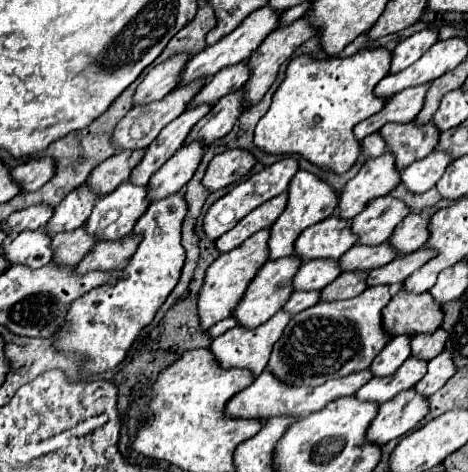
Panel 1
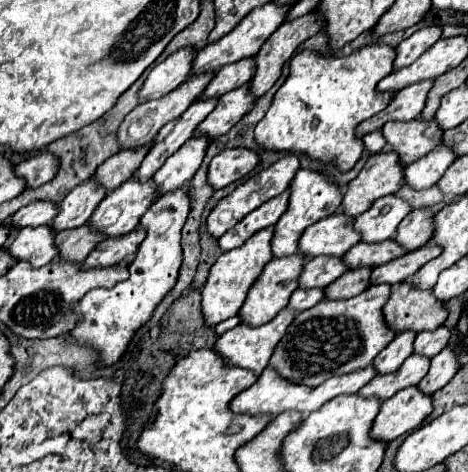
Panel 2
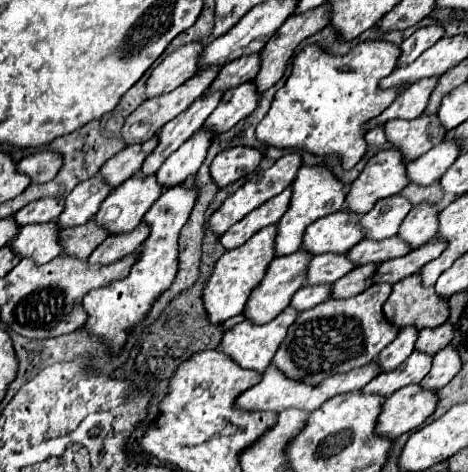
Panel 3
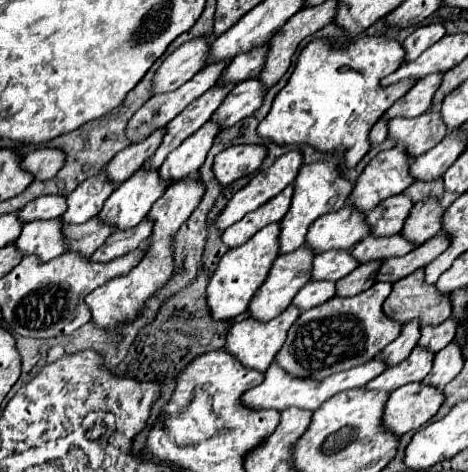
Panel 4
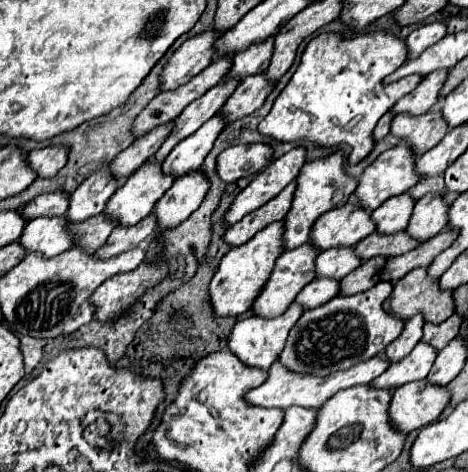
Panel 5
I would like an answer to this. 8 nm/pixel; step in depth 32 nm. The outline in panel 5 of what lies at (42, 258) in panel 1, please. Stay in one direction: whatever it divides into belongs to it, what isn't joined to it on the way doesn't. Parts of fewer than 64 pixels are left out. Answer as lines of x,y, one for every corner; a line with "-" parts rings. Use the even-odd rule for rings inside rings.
38,216
30,220
18,242
26,252
40,252
48,258
74,246
66,216

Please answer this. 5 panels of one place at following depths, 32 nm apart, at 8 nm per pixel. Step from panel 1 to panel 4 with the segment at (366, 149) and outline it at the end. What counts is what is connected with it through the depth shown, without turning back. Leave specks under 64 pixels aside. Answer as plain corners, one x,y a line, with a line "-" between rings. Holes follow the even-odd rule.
380,118
370,132
370,140
372,144
380,144
386,140
386,136
388,136
388,118

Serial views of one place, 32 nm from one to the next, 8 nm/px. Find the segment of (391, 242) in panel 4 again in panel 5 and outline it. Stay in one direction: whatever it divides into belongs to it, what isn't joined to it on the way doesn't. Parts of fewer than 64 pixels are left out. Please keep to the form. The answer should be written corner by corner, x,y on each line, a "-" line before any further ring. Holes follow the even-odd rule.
374,232
356,244
356,254
360,254
362,260
370,260
376,254
398,256
408,250
414,250
416,246
418,246
418,240
414,240
406,232
396,232
396,234

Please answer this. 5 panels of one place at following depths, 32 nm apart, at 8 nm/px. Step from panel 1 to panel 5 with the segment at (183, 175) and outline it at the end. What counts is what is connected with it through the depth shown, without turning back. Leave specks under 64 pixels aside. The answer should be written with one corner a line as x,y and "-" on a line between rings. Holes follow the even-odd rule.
216,114
206,124
202,124
192,136
180,140
180,144
176,144
176,148
164,160
164,166
162,166
164,172
182,176
192,170
198,170
224,126
226,126
224,116

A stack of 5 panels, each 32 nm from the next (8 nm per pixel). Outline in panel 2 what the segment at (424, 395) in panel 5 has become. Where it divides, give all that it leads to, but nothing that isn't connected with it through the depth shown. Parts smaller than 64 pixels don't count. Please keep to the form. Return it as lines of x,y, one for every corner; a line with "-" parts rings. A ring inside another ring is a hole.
416,386
402,388
392,398
382,402
380,414
374,420
372,438
390,442
402,434
416,430
432,412
432,396
420,392

